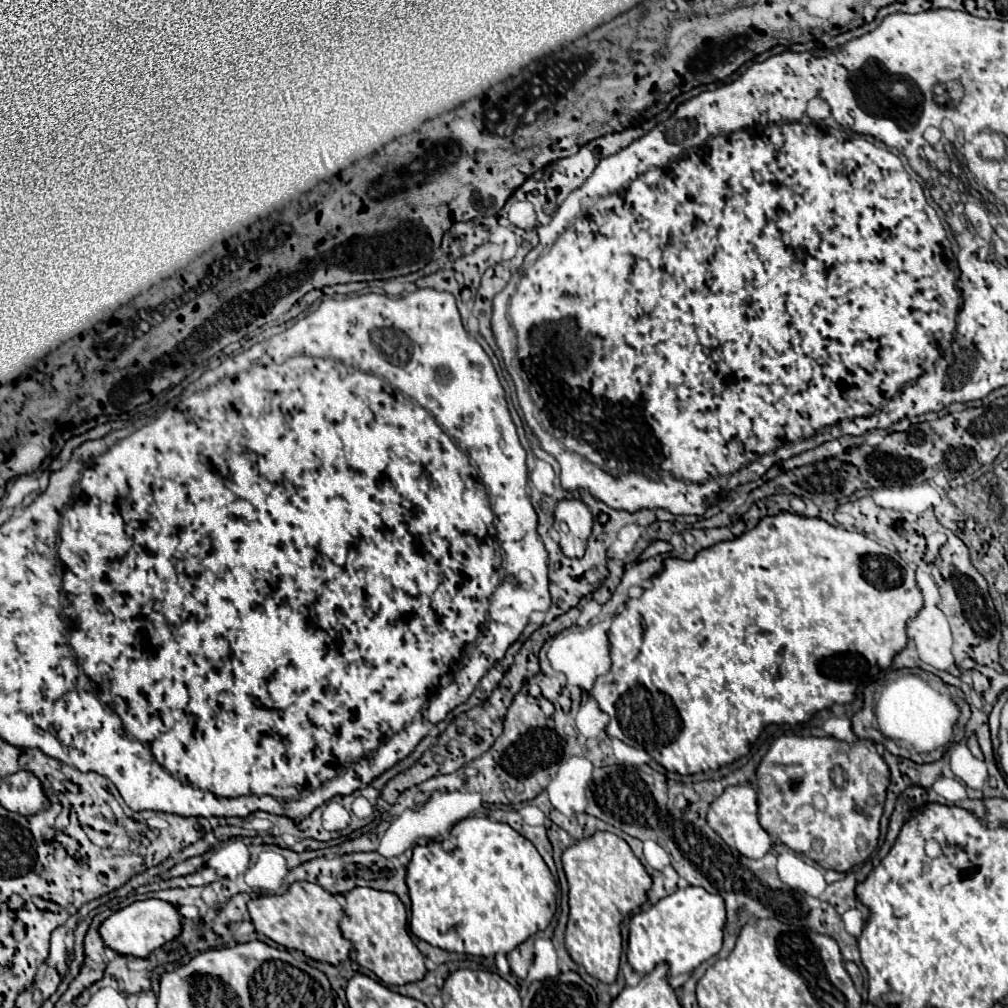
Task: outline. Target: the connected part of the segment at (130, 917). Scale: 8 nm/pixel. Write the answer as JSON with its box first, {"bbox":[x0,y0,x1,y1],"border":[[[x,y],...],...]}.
{"bbox":[101,899,181,957],"border":[[[145,899],[145,901],[135,901],[113,915],[109,915],[101,925],[101,939],[103,943],[117,951],[119,955],[133,955],[133,957],[145,957],[153,949],[161,947],[163,943],[175,939],[181,931],[181,915],[177,913],[177,907],[159,899]]]}

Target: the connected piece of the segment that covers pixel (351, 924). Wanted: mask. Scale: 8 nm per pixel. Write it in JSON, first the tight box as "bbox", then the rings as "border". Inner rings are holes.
{"bbox":[339,887,427,985],"border":[[[355,887],[345,893],[345,901],[345,919],[341,919],[339,927],[343,937],[353,943],[355,961],[387,985],[405,985],[423,979],[427,971],[423,955],[407,935],[407,911],[399,897],[389,891]]]}

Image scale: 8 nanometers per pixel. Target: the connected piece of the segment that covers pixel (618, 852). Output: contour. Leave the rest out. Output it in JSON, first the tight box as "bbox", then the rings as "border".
{"bbox":[561,831,651,983],"border":[[[597,831],[589,839],[581,839],[575,845],[567,847],[561,855],[561,861],[569,881],[569,921],[565,929],[565,947],[571,959],[577,965],[583,965],[589,975],[593,975],[603,983],[613,983],[619,971],[619,957],[621,957],[619,925],[635,907],[639,907],[645,901],[647,889],[651,887],[651,877],[647,875],[645,867],[635,857],[627,841],[607,831]]]}

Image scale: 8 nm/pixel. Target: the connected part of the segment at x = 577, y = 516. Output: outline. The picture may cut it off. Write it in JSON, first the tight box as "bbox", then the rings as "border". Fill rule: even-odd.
{"bbox":[555,499,593,557],"border":[[[561,499],[555,507],[555,529],[561,537],[559,545],[567,557],[585,553],[587,537],[591,535],[593,517],[581,499]]]}

